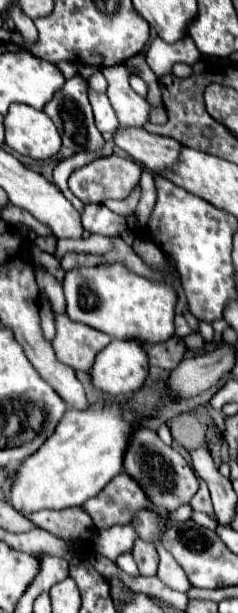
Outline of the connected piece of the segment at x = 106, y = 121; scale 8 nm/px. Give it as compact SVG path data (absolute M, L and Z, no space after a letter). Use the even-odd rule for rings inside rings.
M89 89L89 101L95 113L95 125L101 133L115 133L119 123L117 123L117 115L107 99L105 93L97 93L93 89Z

